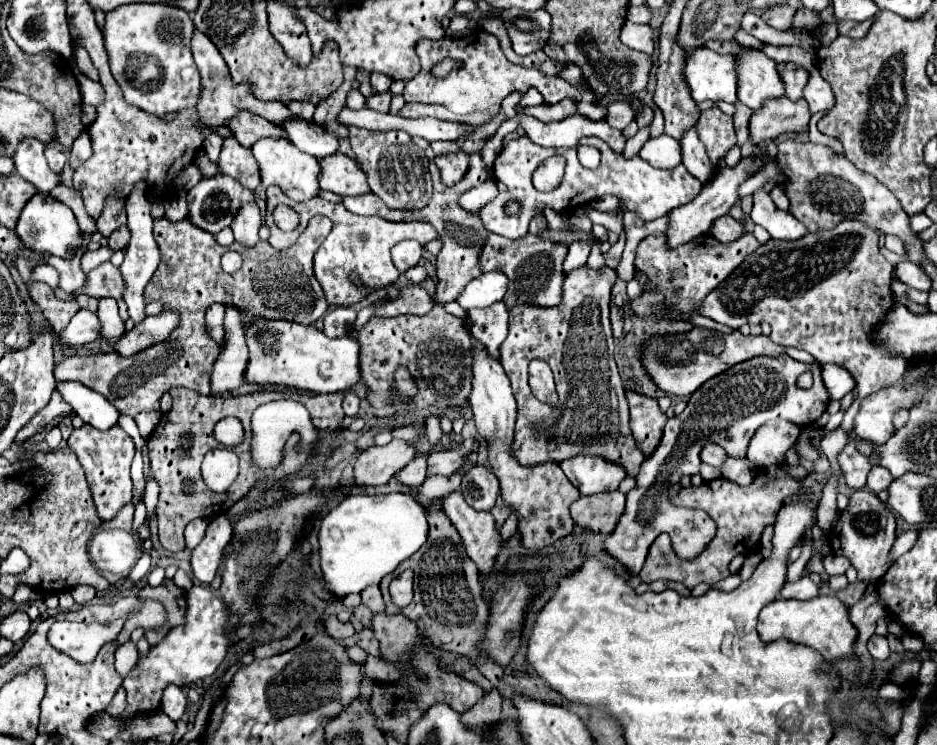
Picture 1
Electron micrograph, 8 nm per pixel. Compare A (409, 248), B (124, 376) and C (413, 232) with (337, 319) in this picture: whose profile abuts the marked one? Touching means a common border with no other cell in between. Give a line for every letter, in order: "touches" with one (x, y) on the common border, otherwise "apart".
A: apart
B: touches (325, 314)
C: touches (342, 306)

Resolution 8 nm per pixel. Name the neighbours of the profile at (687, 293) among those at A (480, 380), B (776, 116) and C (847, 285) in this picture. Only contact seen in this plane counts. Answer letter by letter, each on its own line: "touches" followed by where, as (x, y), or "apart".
A: apart
B: apart
C: touches (731, 272)

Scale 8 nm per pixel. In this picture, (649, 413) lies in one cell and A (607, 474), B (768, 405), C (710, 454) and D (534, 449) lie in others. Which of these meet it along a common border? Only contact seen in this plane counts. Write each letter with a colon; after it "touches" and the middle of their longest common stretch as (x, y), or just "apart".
A: apart
B: touches (660, 440)
C: apart
D: touches (629, 426)

